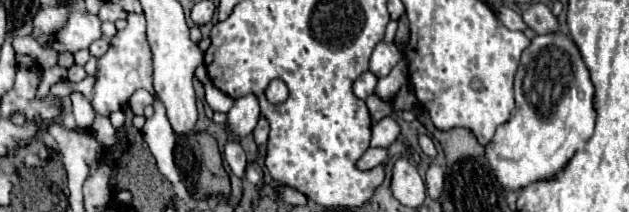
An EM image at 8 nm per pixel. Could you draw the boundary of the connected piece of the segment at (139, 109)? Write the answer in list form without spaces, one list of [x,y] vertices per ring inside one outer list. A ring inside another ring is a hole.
[[[136,90],[134,94],[132,94],[132,98],[130,98],[130,108],[132,108],[132,112],[134,114],[142,114],[144,112],[144,108],[148,106],[148,104],[152,104],[154,102],[154,98],[152,98],[152,94],[148,92],[148,90]]]

